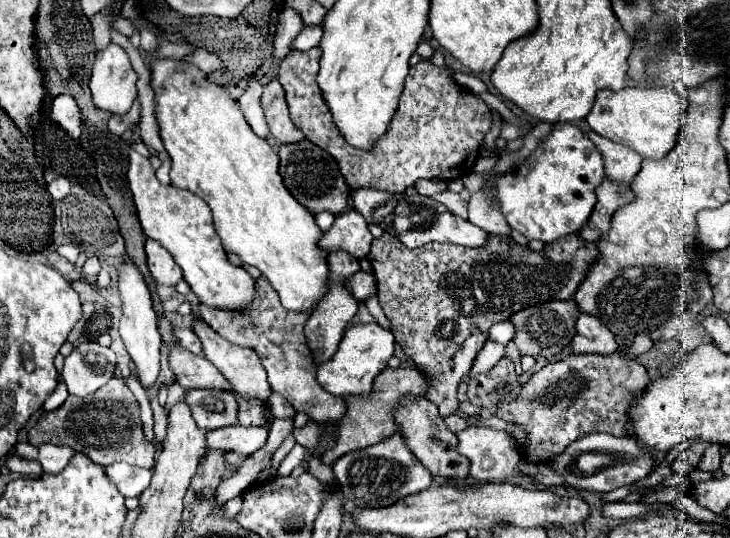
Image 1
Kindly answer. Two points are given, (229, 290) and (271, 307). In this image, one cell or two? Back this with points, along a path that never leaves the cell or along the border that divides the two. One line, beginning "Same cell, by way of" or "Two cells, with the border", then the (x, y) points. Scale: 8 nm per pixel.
Two cells, with the border (200, 304), (217, 310), (246, 314), (249, 310), (252, 310), (257, 280)

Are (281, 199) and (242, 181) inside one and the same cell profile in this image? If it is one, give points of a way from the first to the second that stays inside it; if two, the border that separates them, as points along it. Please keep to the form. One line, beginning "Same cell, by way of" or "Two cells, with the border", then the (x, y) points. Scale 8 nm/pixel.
Same cell, by way of (251, 199)

